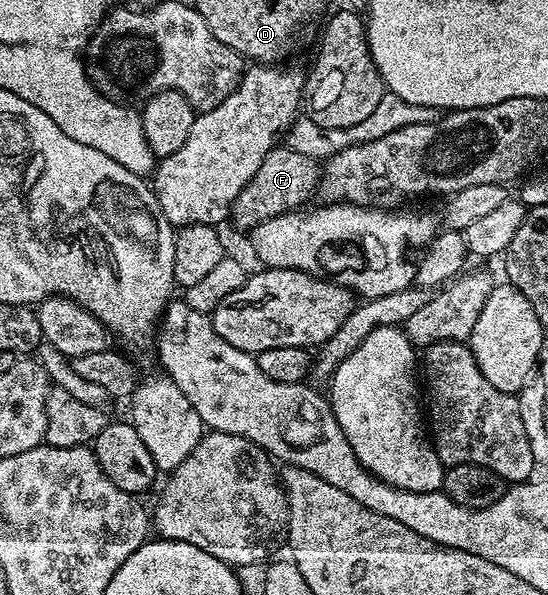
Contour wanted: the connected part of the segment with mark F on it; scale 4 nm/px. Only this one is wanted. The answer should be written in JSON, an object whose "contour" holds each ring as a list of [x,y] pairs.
{"contour":[[[275,147],[259,163],[255,175],[239,191],[231,210],[231,222],[237,229],[251,231],[256,225],[262,225],[267,219],[278,217],[281,213],[296,210],[300,201],[305,200],[309,192],[319,185],[319,169],[314,158],[299,155],[299,151],[291,151],[284,147]]]}

